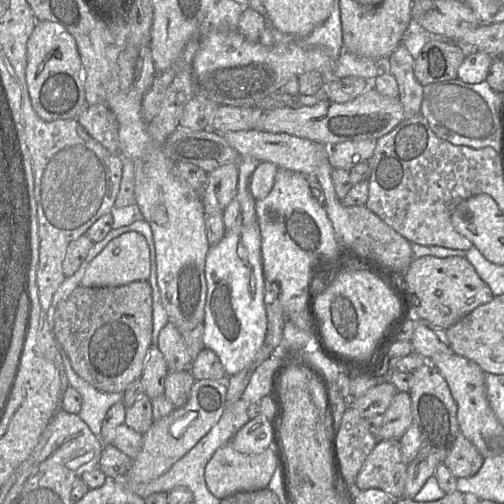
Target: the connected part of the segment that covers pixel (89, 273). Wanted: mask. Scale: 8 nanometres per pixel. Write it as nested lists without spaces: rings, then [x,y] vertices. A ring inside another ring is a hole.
[[[127,232],[111,240],[88,266],[81,285],[84,287],[119,287],[135,281],[148,281],[151,271],[150,251],[145,237]]]

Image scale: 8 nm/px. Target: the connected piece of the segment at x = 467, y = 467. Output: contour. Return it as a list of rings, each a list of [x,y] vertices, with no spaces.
[[[459,435],[450,453],[442,462],[456,478],[476,475],[484,463],[484,457],[476,447]]]

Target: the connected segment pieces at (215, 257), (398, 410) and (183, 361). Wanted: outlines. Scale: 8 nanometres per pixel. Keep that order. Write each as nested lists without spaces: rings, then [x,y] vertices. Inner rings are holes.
[[[256,217],[256,223],[253,225],[250,225],[250,226],[243,225],[243,226],[240,226],[238,229],[231,229],[229,231],[226,231],[222,240],[216,246],[209,248],[209,251],[206,255],[205,278],[206,278],[206,285],[207,285],[207,295],[206,295],[206,301],[205,301],[205,307],[204,307],[205,316],[204,316],[204,321],[203,321],[204,323],[203,345],[204,345],[204,348],[210,349],[213,352],[215,352],[215,354],[219,357],[221,361],[221,364],[224,368],[226,376],[231,377],[239,373],[241,370],[243,370],[255,358],[256,354],[258,353],[258,351],[260,350],[264,342],[264,339],[266,336],[266,330],[267,330],[267,315],[266,315],[266,309],[265,309],[265,304],[264,304],[264,272],[263,272],[262,255],[261,255],[261,234],[260,234],[260,229],[257,223],[257,217]]]
[[[398,391],[383,413],[382,426],[377,429],[377,440],[400,440],[413,424],[412,402],[409,392]]]
[[[170,321],[159,333],[158,348],[164,356],[168,372],[190,371],[192,361],[186,343],[178,328]]]

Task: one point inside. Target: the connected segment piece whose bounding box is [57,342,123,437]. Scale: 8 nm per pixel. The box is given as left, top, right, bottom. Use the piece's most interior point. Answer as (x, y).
(95, 404)

